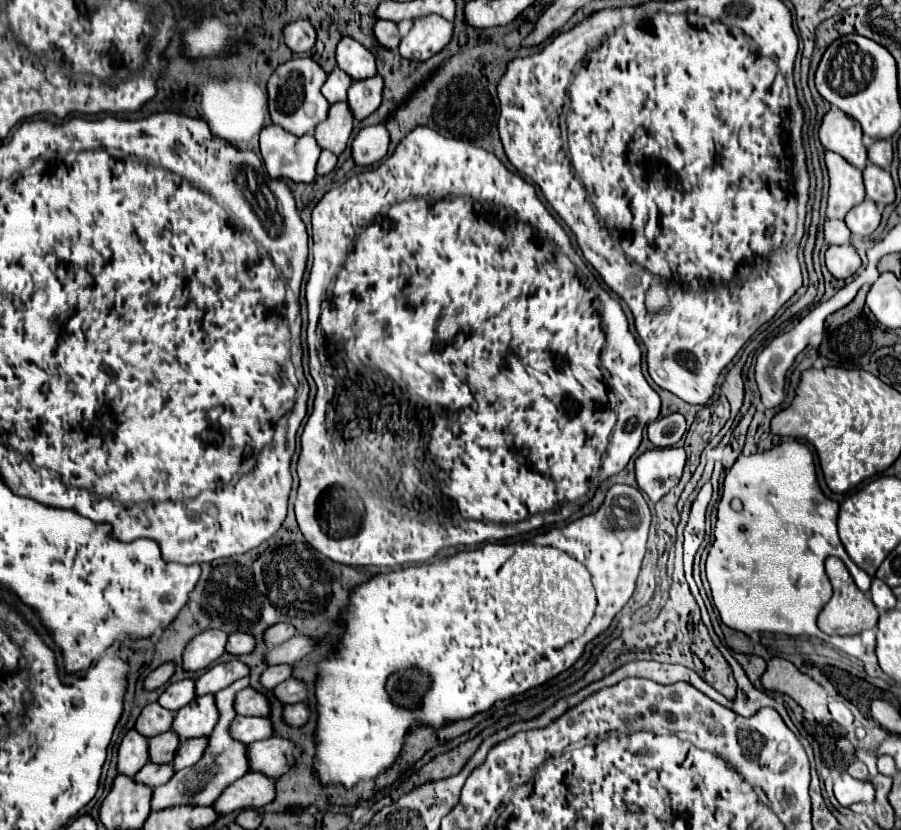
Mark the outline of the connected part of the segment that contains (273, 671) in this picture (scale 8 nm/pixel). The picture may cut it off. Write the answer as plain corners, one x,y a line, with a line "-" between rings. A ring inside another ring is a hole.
275,665
275,667
267,667
261,673
259,681
261,681
261,685
265,689
273,689
273,687
277,687
281,681
285,681
289,677
291,677
291,667
289,665

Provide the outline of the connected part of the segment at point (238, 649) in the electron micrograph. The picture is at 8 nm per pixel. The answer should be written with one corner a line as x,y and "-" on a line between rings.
233,633
233,635
229,635
229,641
225,645
225,651
231,653
231,655
245,655
245,653
251,653
253,647
255,647
253,635

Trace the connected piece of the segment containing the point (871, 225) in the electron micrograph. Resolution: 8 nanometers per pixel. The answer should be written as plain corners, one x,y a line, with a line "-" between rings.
869,199
853,207
845,217
845,225
849,227
849,231
861,237
869,237
879,227
879,221
881,221
881,211

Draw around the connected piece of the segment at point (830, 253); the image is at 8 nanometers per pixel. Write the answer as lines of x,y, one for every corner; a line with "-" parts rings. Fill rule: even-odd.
833,245
825,251
825,265
835,279
847,279
861,267
861,259
853,245

